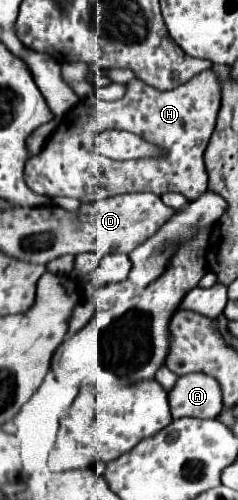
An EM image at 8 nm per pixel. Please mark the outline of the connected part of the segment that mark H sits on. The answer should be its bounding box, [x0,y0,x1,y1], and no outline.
[23,69,221,203]

